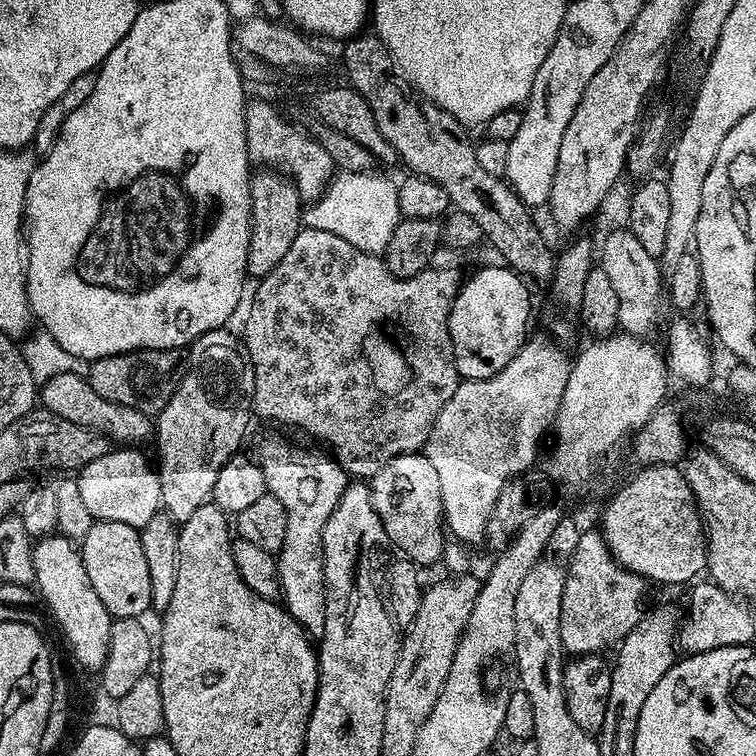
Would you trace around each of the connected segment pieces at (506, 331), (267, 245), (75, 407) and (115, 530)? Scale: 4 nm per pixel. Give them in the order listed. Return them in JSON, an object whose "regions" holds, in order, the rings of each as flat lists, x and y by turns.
{"regions":[[[500,267,497,272,492,268,480,268,469,280,467,277,452,303,448,325,461,378,490,378,500,372,519,354,529,335,528,315,532,312,529,285,511,268]],[[260,170,251,177,252,233,248,251,248,276,262,278,282,262,294,238,302,227,302,201,300,192,287,175,276,170]],[[58,374,39,385,38,400,43,411,52,412,58,418,66,418,78,426,93,428,95,432,102,433,109,441,120,446,140,446,154,432,153,417,147,416,141,408,122,406,94,394,94,386,90,386,87,378,78,374]],[[95,521,90,526,90,534,79,541,78,547,82,554,82,566,86,566,86,575,90,577,90,586,94,586,94,594,98,594,98,599,110,615,114,618,140,618,145,615,144,611,152,608,150,569,146,567,146,554,142,551,139,531,134,526,126,526,126,522]]]}

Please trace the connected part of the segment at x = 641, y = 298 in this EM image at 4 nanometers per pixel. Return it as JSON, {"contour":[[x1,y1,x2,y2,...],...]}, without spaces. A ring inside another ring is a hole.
{"contour":[[624,226,612,232,604,240,604,249,598,252,598,267,606,270,606,275,618,293,619,327,627,335,637,338,647,337,656,315,660,312,660,296,662,300,662,272,656,266,657,257,646,254,638,238]]}

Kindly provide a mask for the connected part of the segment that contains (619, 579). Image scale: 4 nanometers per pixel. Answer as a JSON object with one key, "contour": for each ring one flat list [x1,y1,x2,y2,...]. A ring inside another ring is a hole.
{"contour":[[581,531,578,538,578,546,568,563,566,574,566,586,562,586,562,618,560,619,560,633,562,634,562,646,565,653,573,657,590,656,603,653,603,648,611,649,619,645,620,641,638,626,638,622,649,611,648,604,649,581,643,576,626,575,623,568,616,563,616,559,610,554,603,535,599,531]]}

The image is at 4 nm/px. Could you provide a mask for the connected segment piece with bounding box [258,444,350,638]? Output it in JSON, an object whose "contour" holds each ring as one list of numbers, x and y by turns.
{"contour":[[276,444,272,452,264,448,258,455,258,463,264,475,265,489,282,502,286,510,286,538,284,545,276,556,278,578,282,606,302,626,309,637,319,638,326,630,326,586,324,585,324,547,322,546,322,530,326,530,326,522,330,522,330,514,334,514,334,506,338,506,338,498,346,490,350,477,342,465,327,451,316,448,299,448,296,444]]}

